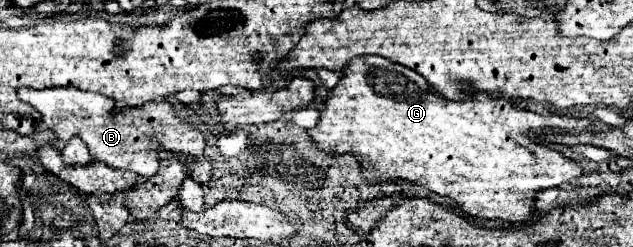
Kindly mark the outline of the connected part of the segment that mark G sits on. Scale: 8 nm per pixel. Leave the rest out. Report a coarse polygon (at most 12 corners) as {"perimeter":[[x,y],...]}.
{"perimeter":[[354,57],[312,141],[372,183],[524,223],[582,167],[536,141],[592,129],[502,97],[440,97]]}

